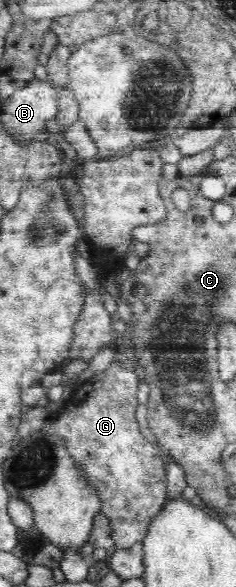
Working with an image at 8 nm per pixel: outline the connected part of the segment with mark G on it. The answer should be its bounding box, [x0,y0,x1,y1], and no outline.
[41,358,168,550]

